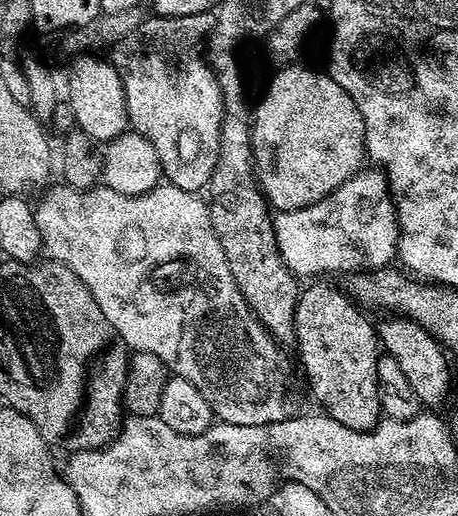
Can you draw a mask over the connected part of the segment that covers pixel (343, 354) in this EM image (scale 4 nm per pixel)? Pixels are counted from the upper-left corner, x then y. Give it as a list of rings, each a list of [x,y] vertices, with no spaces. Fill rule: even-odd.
[[[322,281],[312,282],[300,292],[297,311],[294,313],[295,347],[309,377],[314,397],[326,408],[326,414],[337,419],[350,430],[367,432],[379,424],[383,412],[379,399],[378,360],[381,346],[376,326],[365,317],[362,308],[346,293]]]

